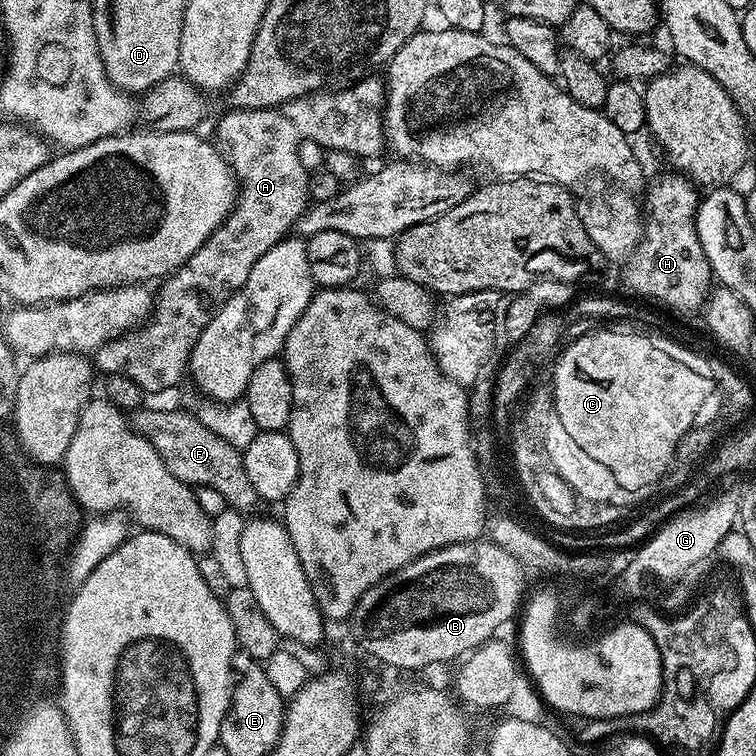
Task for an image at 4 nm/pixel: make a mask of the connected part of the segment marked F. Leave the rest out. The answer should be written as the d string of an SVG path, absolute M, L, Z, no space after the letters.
M141 406L131 413L130 423L138 435L144 436L162 458L166 470L182 483L201 488L210 486L226 498L229 509L252 512L261 503L260 495L246 475L241 449L230 446L214 430L200 421L199 415L179 412L176 408L148 408Z

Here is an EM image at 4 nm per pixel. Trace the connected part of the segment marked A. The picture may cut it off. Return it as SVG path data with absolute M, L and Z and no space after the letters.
M369 74L362 80L356 81L354 84L347 85L343 88L335 90L325 90L323 92L311 92L309 96L303 96L297 100L291 100L285 104L279 104L273 108L263 108L262 110L250 110L249 108L237 108L235 110L228 110L228 113L220 120L220 125L216 128L216 136L214 135L215 143L218 145L218 151L224 160L228 163L232 173L235 174L238 181L238 195L236 198L236 205L232 208L232 213L227 216L223 222L218 226L218 230L214 230L214 234L210 234L210 238L206 238L206 242L194 253L189 260L185 262L180 268L177 268L171 276L167 277L159 285L158 291L154 296L154 307L151 316L147 321L139 327L131 329L124 333L123 336L117 336L105 342L103 348L99 348L94 354L94 368L97 373L104 372L105 377L122 375L139 386L143 393L151 394L151 392L164 392L167 388L172 388L180 379L185 379L188 372L188 360L192 357L194 346L198 342L198 338L202 334L202 330L206 330L206 326L212 321L213 313L208 312L208 300L216 300L215 302L223 302L235 294L240 287L246 282L246 278L250 278L250 270L254 270L254 262L258 262L258 258L262 258L264 254L276 243L282 240L288 233L295 229L298 218L302 218L302 214L310 207L310 197L308 195L308 177L309 173L302 166L302 162L298 162L298 146L304 140L313 140L318 142L323 149L333 148L338 151L348 151L357 158L364 158L364 156L376 156L380 152L380 147L385 147L386 137L384 134L384 105L386 103L386 84L383 79L379 80L379 75Z

